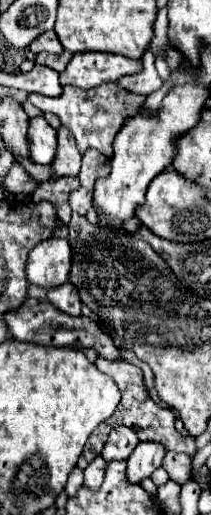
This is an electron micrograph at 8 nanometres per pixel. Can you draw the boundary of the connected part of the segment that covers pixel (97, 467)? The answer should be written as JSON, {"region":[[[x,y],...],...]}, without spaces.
{"region":[[[98,455],[92,463],[88,463],[88,467],[84,469],[84,485],[90,489],[98,489],[104,481],[104,469],[106,469],[106,461]]]}

